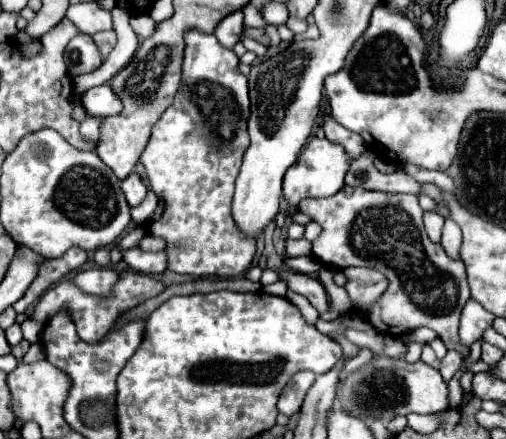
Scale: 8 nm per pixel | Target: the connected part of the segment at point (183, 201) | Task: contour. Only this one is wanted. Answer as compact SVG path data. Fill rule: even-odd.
M188 29L184 41L186 41L186 49L184 49L184 65L182 65L182 87L178 91L178 99L172 107L166 109L162 119L152 129L152 137L140 157L150 187L158 197L158 211L154 211L154 215L148 219L146 229L150 235L156 233L166 239L170 271L192 277L208 277L208 275L236 277L250 267L256 251L254 241L246 239L236 229L230 213L234 181L238 177L244 151L248 149L250 143L246 133L246 121L250 115L248 79L240 73L238 57L234 55L234 51L220 45L212 33ZM208 97L214 101L208 101L210 105L204 107L202 101L206 101Z

